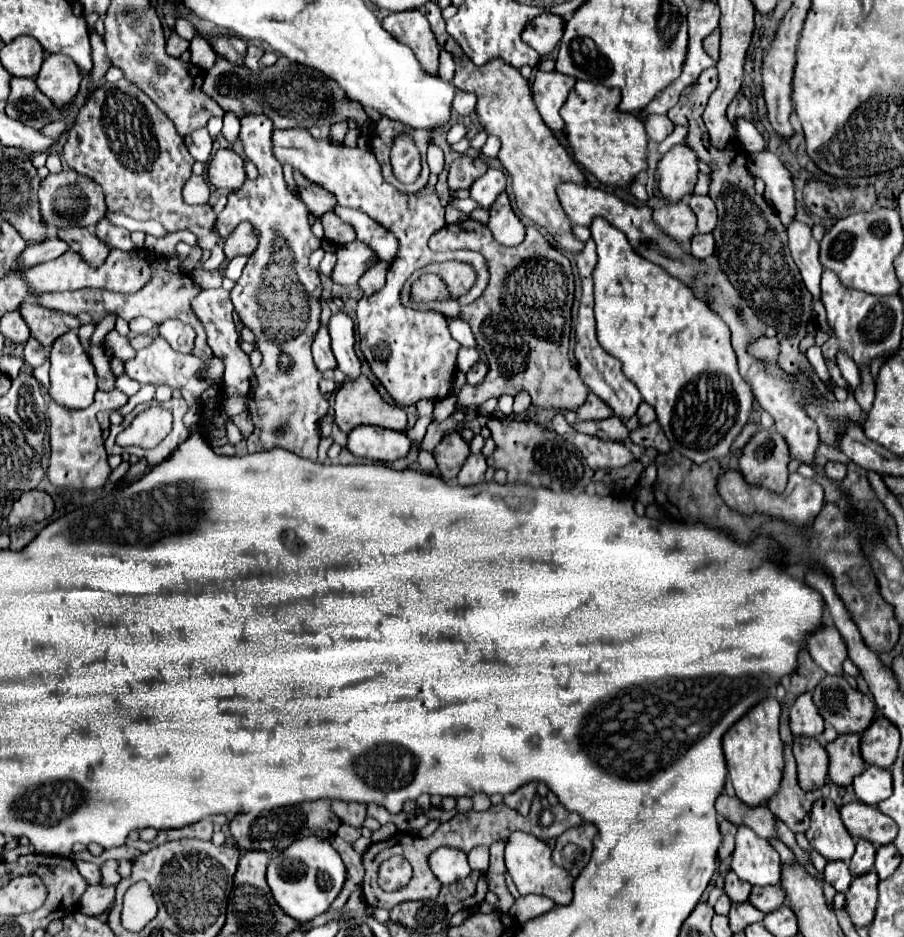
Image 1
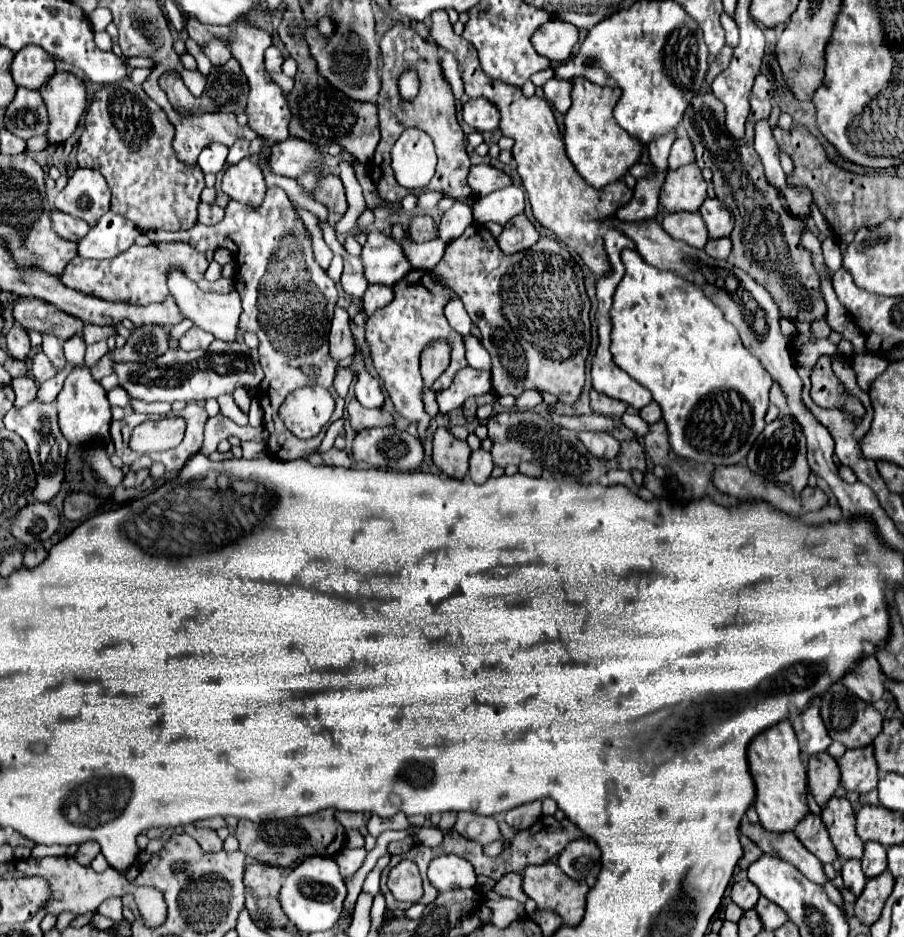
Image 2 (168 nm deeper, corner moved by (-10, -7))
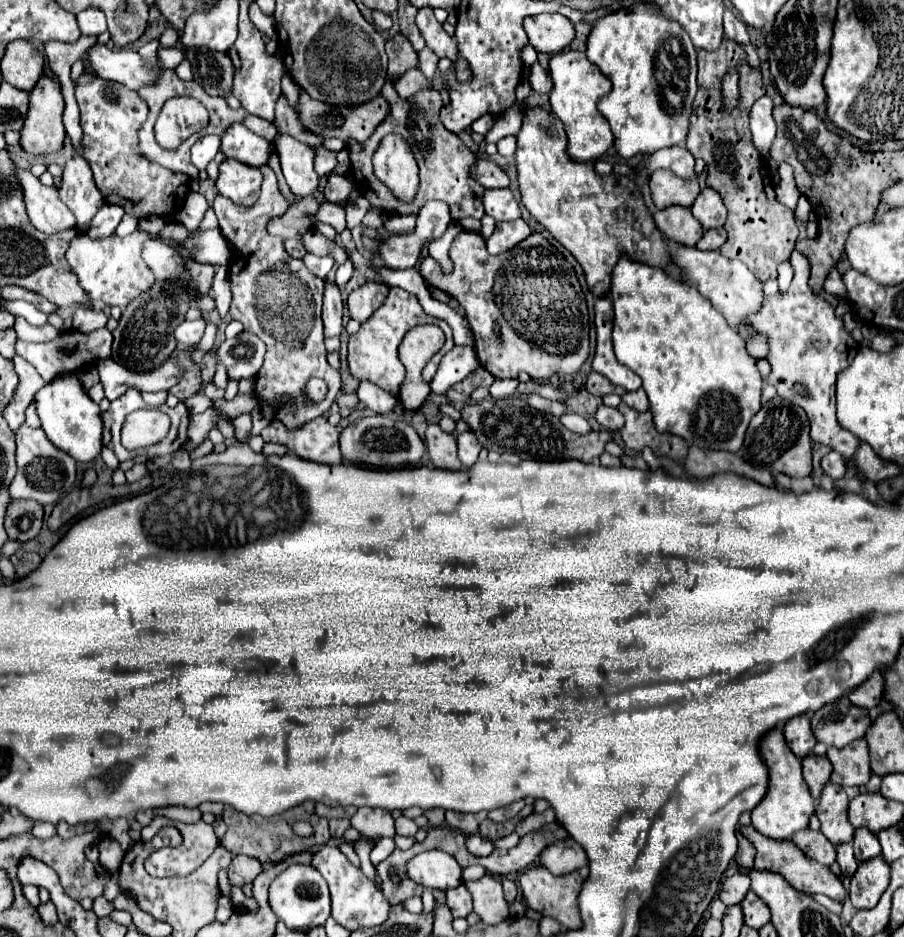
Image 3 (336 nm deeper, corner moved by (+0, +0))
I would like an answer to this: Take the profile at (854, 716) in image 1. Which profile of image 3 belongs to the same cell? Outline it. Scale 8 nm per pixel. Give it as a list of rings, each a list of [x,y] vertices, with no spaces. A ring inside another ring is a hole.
[[[847,696],[811,716],[815,738],[835,748],[845,748],[853,740],[863,738],[869,724],[869,712],[865,708],[853,706]]]

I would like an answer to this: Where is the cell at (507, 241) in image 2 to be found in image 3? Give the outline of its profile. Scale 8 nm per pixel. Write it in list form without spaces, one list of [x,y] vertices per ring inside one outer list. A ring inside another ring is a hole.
[[[523,220],[499,222],[497,228],[495,228],[495,232],[487,238],[487,250],[489,250],[489,254],[497,256],[497,254],[507,252],[513,246],[517,246],[529,234],[531,234],[531,230],[529,230],[529,226]]]

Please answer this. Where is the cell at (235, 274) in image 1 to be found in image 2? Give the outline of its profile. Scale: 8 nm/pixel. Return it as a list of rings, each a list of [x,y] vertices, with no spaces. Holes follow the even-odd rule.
[[[173,269],[169,273],[167,279],[169,285],[169,293],[175,297],[177,307],[181,309],[181,313],[191,319],[197,327],[209,331],[215,335],[215,339],[225,341],[225,343],[235,343],[237,341],[237,325],[239,325],[239,315],[241,315],[241,299],[235,289],[227,295],[219,295],[219,293],[203,293],[197,283],[189,281],[179,269]]]

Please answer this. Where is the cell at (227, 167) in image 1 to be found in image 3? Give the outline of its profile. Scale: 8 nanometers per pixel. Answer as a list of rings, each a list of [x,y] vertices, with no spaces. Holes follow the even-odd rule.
[[[223,160],[219,166],[219,194],[241,206],[253,206],[259,198],[259,168],[241,164],[239,160]]]

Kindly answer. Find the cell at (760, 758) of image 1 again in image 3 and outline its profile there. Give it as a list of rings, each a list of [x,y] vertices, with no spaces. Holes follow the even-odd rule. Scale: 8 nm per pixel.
[[[777,728],[775,732],[771,730],[761,740],[761,754],[769,768],[769,790],[767,790],[767,796],[761,800],[761,804],[751,812],[753,826],[757,832],[761,832],[767,838],[789,840],[793,832],[805,830],[809,826],[809,818],[815,814],[815,802],[801,776],[799,758],[793,756],[793,752],[789,750],[781,728]]]

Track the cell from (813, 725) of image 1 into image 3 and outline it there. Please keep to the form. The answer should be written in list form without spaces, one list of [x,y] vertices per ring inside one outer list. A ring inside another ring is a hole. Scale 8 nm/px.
[[[797,716],[793,720],[789,720],[783,728],[785,732],[785,740],[787,740],[787,746],[793,750],[793,754],[797,758],[805,758],[809,756],[809,752],[813,750],[815,746],[815,736],[811,732],[811,726],[809,726],[809,716]]]

